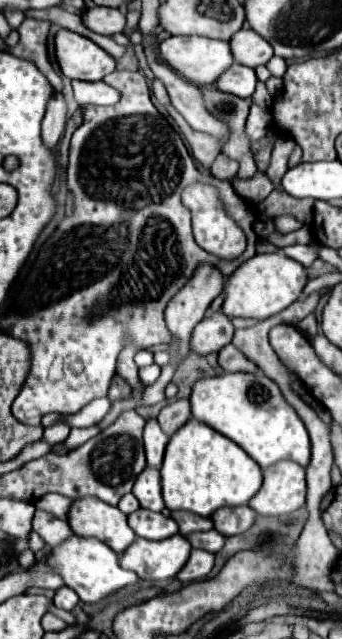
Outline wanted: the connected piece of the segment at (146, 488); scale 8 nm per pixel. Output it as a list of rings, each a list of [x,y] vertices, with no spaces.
[[[147,466],[135,480],[133,494],[139,500],[139,504],[147,510],[161,512],[165,508],[163,496],[161,496],[161,476],[159,470]]]

